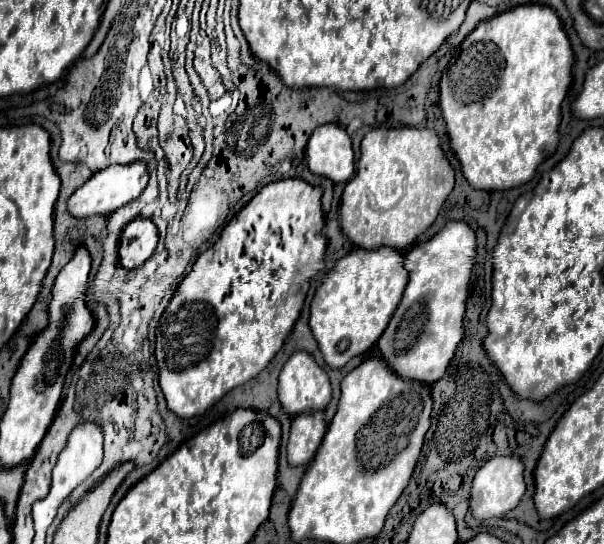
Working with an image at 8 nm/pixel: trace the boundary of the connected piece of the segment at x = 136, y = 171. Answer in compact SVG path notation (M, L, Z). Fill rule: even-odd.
M131 163L131 165L111 165L107 169L101 169L91 175L91 179L85 183L85 187L79 187L67 201L67 209L73 217L93 217L93 215L111 215L125 203L137 199L141 191L145 189L149 179L149 171L145 163Z

